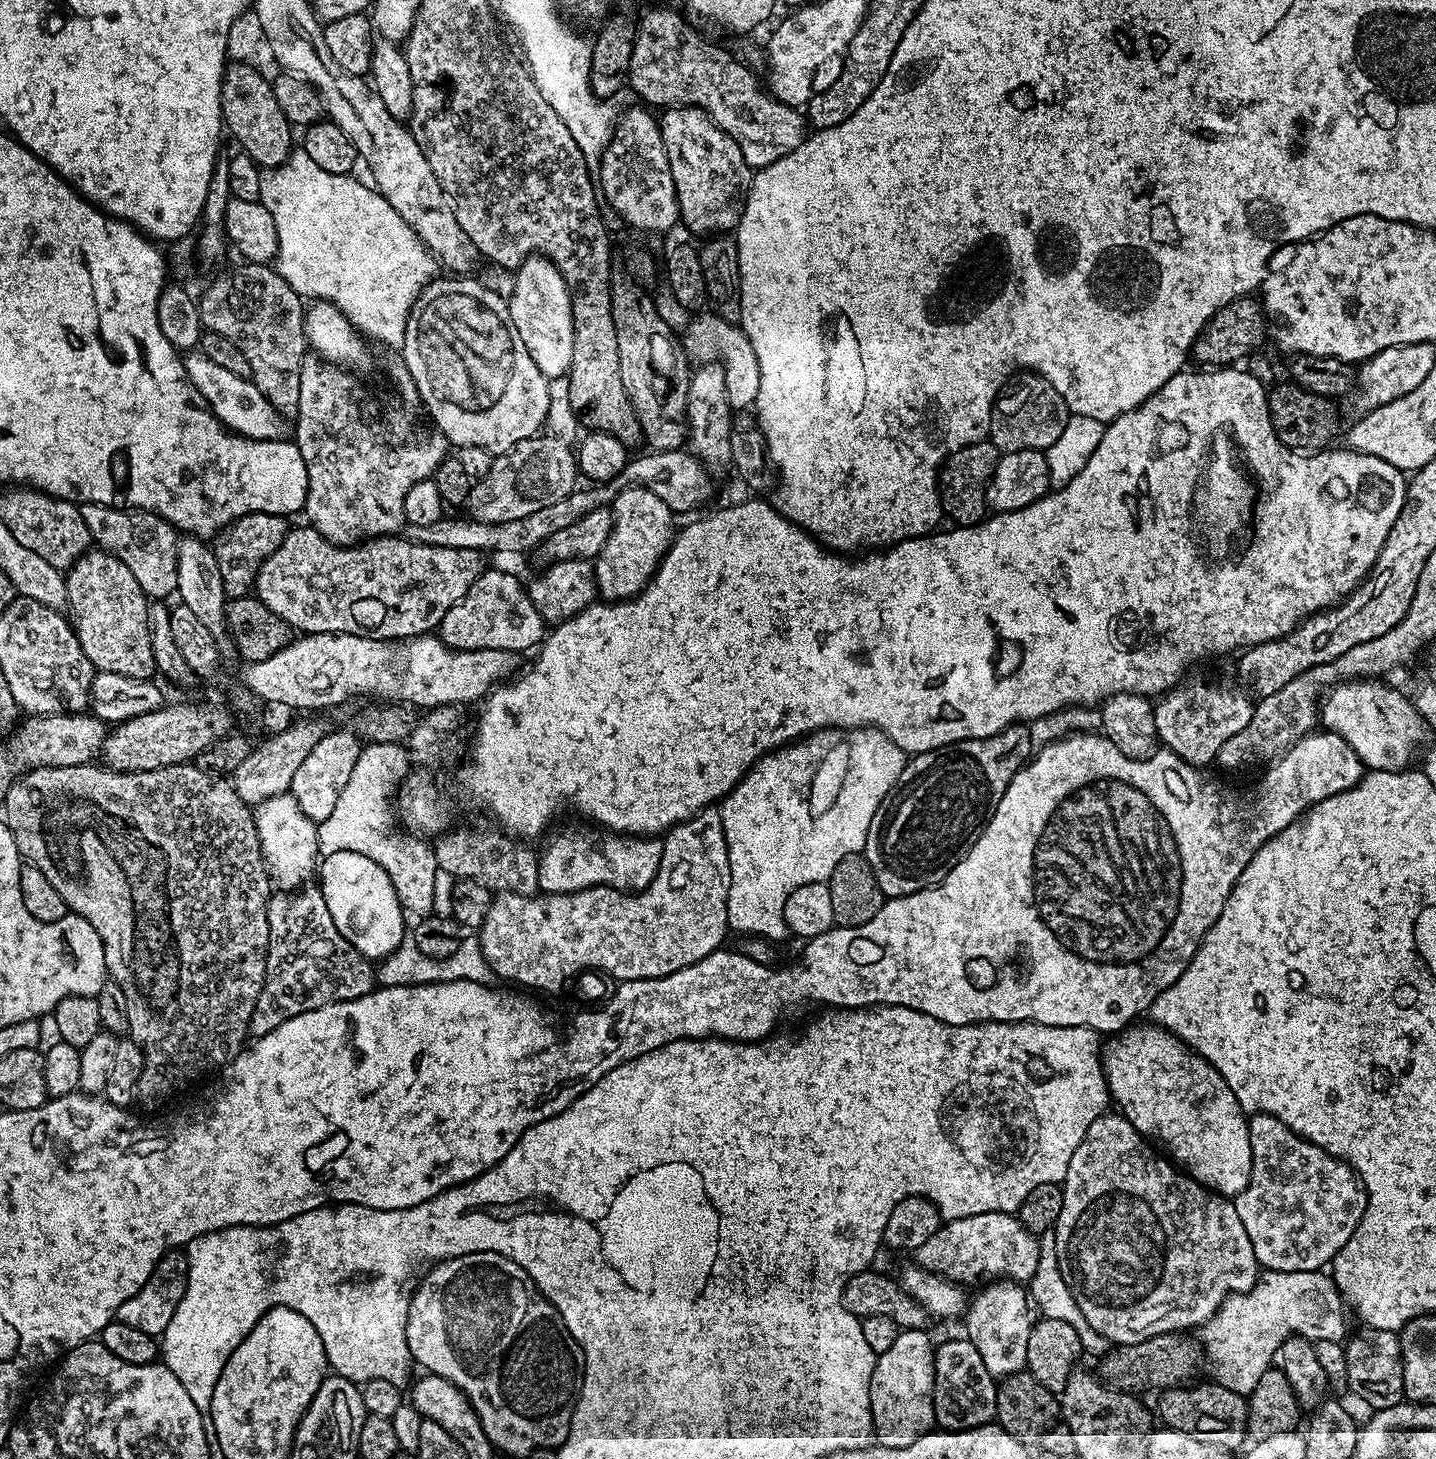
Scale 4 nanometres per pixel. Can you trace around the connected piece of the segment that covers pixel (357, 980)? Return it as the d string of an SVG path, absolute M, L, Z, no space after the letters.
M308 887L288 894L292 896L269 895L266 974L262 994L258 994L254 1014L248 1023L253 1037L270 1034L270 1030L282 1026L282 1022L304 1012L362 998L373 991L377 983L373 961L342 938L319 887Z

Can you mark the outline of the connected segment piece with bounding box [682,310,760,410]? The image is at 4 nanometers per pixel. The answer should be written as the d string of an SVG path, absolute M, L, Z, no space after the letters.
M704 310L691 317L690 323L683 333L682 344L693 361L708 362L713 358L719 358L722 361L726 370L728 401L732 403L733 409L751 409L755 405L760 385L758 354L754 354L754 346L750 346L743 328L726 323L711 310Z

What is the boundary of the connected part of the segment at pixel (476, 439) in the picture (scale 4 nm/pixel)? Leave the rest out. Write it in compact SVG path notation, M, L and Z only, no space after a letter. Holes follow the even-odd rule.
M437 278L431 284L425 286L420 297L414 302L414 306L408 311L408 321L404 331L404 347L402 349L402 362L406 370L410 370L410 378L414 378L414 386L420 395L420 404L428 407L432 415L431 423L436 431L441 432L448 440L449 445L457 449L466 446L478 446L486 451L499 454L508 452L515 444L523 440L529 440L537 435L545 427L548 411L550 410L550 383L548 377L534 366L534 358L530 358L530 350L526 350L526 342L518 338L518 330L514 330L514 318L510 318L508 301L502 295L499 296L492 288L479 284L472 278ZM428 326L454 326L458 336L472 336L462 338L470 342L468 350L478 362L484 362L488 368L496 356L502 352L522 352L516 358L516 380L508 386L506 398L500 400L486 400L476 404L476 408L462 400L448 400L446 390L440 388L440 380L434 380L436 376L430 370L424 360L424 330ZM422 356L422 360L418 360Z

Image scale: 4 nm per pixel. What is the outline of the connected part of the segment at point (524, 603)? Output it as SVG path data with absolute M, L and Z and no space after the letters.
M491 568L481 572L463 598L450 606L446 618L442 618L440 623L439 638L449 647L462 651L501 648L524 654L527 648L535 649L546 635L546 625L528 597L527 587L523 583L520 585L518 577Z

